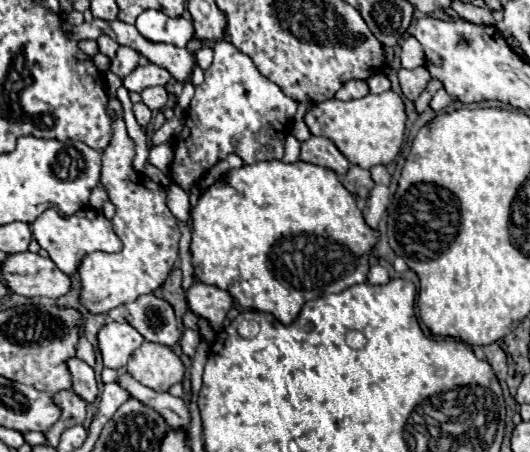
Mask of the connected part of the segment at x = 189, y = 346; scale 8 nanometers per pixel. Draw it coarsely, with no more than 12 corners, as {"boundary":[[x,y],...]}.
{"boundary":[[184,330],[180,340],[182,352],[194,356],[200,334],[198,330]]}

